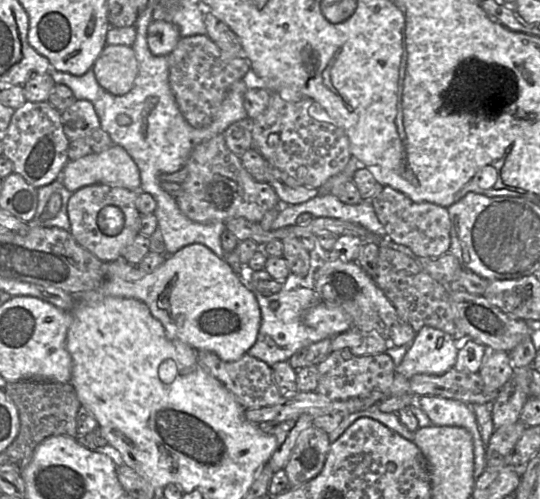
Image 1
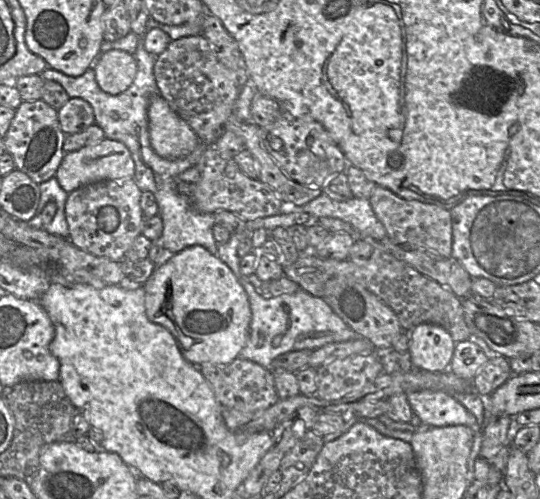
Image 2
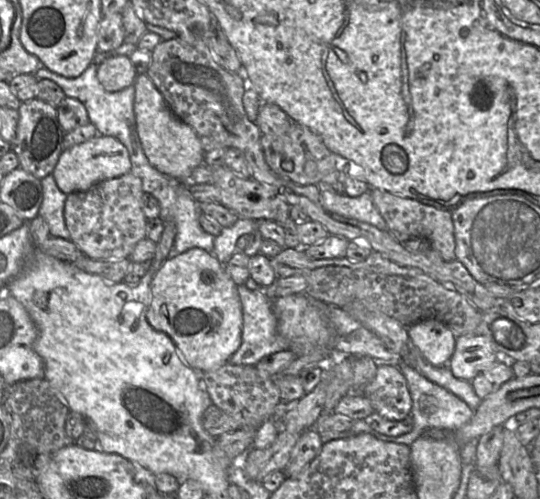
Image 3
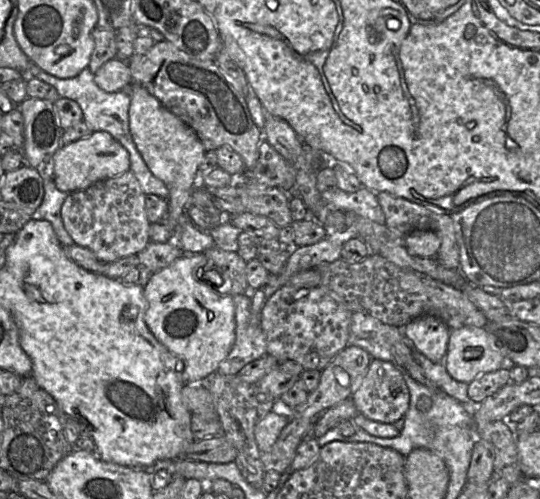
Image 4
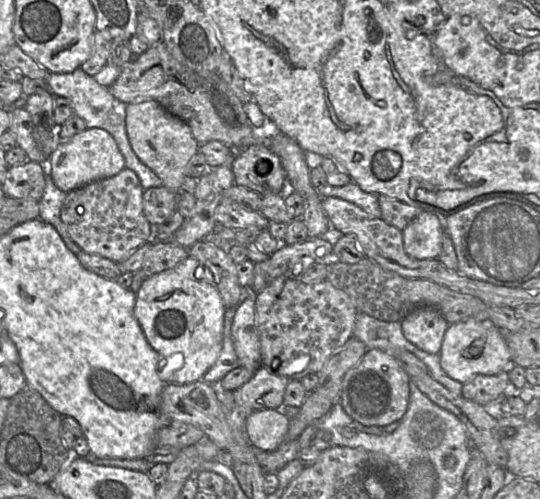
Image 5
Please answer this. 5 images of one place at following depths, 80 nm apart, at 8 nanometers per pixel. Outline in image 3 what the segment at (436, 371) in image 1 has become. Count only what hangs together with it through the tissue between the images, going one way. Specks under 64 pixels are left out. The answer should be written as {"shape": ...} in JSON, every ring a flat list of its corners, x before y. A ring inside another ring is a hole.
{"shape":[[425,319,414,323,407,331,409,339,427,362,447,366,455,350,456,337,446,325]]}

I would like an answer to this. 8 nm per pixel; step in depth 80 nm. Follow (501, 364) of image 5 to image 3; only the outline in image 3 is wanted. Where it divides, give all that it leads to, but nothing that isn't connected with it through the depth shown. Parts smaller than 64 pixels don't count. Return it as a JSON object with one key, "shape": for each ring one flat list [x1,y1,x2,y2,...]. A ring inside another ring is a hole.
{"shape":[[472,334,456,338,455,350,447,366,456,378,471,382,496,361,496,351,490,340,481,334]]}

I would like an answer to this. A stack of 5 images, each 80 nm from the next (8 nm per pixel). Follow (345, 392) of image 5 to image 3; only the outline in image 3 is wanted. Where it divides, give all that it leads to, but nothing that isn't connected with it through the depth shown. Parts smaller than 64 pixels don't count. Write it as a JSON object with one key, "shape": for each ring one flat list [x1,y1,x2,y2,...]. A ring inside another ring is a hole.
{"shape":[[379,363,372,380,360,393,366,397,375,413,391,421,407,418,412,408,412,398,407,382,397,366]]}

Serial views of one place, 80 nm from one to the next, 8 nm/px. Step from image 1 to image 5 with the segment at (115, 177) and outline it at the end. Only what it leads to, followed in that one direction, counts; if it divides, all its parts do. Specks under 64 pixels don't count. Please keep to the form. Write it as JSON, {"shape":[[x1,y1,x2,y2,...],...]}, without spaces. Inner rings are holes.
{"shape":[[87,128,68,140,57,142,46,168,54,184,62,191,70,192,91,182,119,174,125,168,125,158,115,139,107,131]]}

